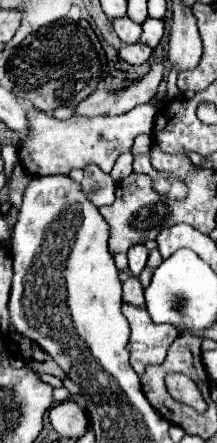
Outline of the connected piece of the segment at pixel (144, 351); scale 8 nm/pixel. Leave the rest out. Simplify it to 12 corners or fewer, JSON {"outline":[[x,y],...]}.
{"outline":[[122,304],[130,366],[162,364],[178,330],[156,326],[144,306]]}

